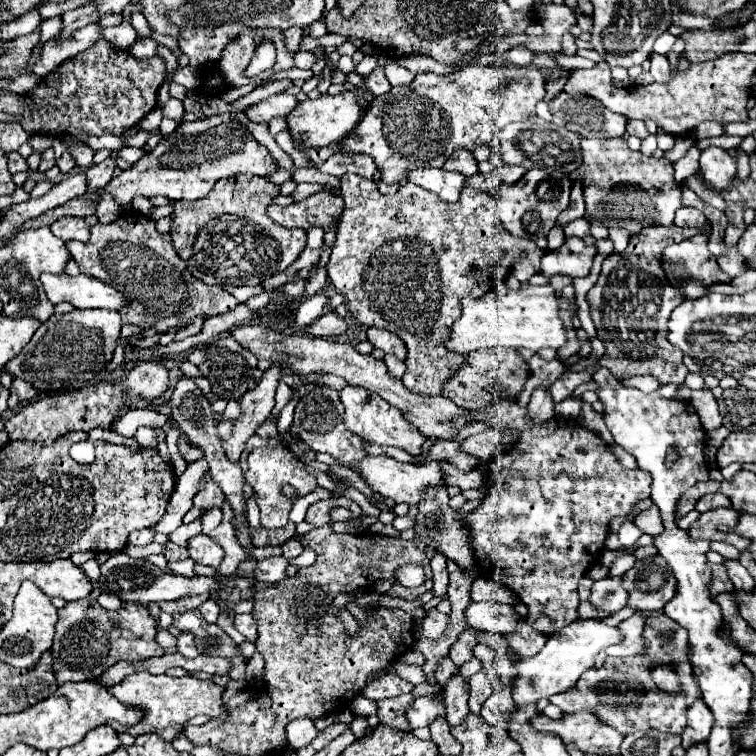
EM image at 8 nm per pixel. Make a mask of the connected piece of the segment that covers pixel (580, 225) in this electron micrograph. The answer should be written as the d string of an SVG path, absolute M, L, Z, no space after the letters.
M578 218L578 220L570 222L570 224L566 224L564 232L566 232L566 238L568 238L568 236L578 236L578 238L582 238L584 242L594 244L594 238L592 238L592 234L590 234L590 222L588 222L586 218Z

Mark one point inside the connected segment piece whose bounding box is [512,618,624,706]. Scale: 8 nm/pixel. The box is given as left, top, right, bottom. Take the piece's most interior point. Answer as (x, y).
(567, 654)

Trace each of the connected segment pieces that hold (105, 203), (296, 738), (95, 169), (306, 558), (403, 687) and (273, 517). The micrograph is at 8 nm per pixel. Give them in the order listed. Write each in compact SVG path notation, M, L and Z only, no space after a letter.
M104 194L100 198L96 209L96 215L99 222L102 224L109 224L118 218L120 208L110 194Z
M296 718L286 726L286 738L292 748L310 744L316 734L318 734L318 730L314 728L314 722L310 718Z
M106 158L102 164L94 164L88 172L86 172L86 184L88 184L88 190L86 194L94 194L98 190L102 190L112 178L116 170L116 162L112 158Z
M306 548L304 552L299 556L289 560L290 565L301 567L307 567L312 565L316 561L316 553L311 548Z
M387 673L368 683L361 694L371 700L378 701L384 698L393 698L412 692L414 684L408 680L402 680L396 673Z
M264 446L264 448L254 448L248 456L248 474L245 474L245 480L254 488L256 492L256 504L260 506L260 524L264 528L282 528L288 524L288 514L290 514L290 508L296 500L292 498L286 498L282 494L282 486L284 484L292 484L294 488L298 488L298 494L304 496L308 492L312 492L318 484L316 484L316 478L310 476L308 472L300 470L296 466L298 458L286 448L286 446Z

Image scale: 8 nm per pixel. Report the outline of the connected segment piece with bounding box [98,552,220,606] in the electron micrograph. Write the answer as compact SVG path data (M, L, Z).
M116 552L114 556L110 556L102 566L102 578L98 582L100 590L106 594L116 594L122 602L138 602L148 606L150 602L162 602L162 600L180 600L186 596L198 596L198 594L210 594L214 590L220 590L220 584L216 582L216 578L206 578L206 576L180 576L180 574L170 574L170 572L162 572L158 566L146 562L146 560L138 560L138 558L130 558L124 552Z

